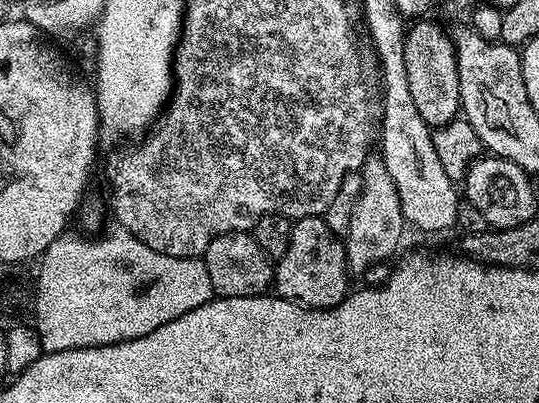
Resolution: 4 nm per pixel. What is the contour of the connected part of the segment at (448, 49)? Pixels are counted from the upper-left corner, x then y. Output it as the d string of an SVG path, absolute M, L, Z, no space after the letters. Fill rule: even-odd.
M418 20L414 22L417 24L408 28L404 43L404 65L415 109L419 109L419 117L423 117L429 128L436 129L458 118L461 111L459 69L452 36L439 24L427 20Z

